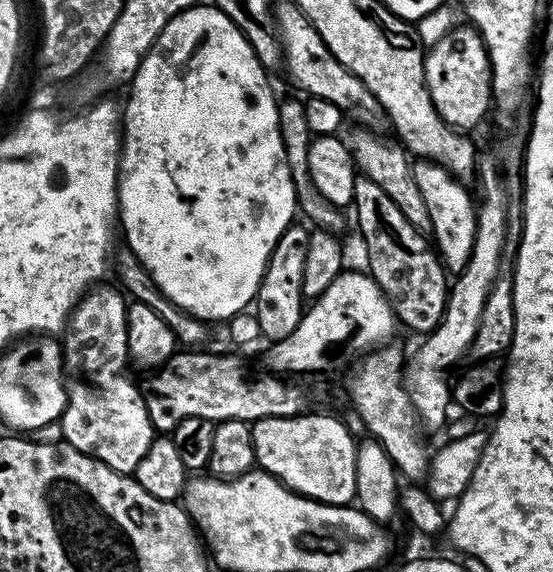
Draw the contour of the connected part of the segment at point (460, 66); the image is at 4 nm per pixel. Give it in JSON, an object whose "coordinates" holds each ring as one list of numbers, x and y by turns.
{"coordinates":[[463,24,457,30,444,34,424,55,424,79,432,103,445,122,456,128,472,126,493,101,492,59,480,31,471,25]]}

